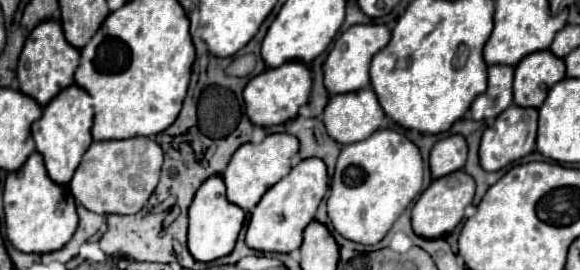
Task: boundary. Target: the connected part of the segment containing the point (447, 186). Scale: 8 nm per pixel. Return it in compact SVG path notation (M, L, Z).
M456 170L448 176L436 178L418 198L418 202L412 208L412 228L418 236L422 238L438 238L450 234L456 224L464 218L464 208L472 202L474 198L474 178L466 174L464 170Z

